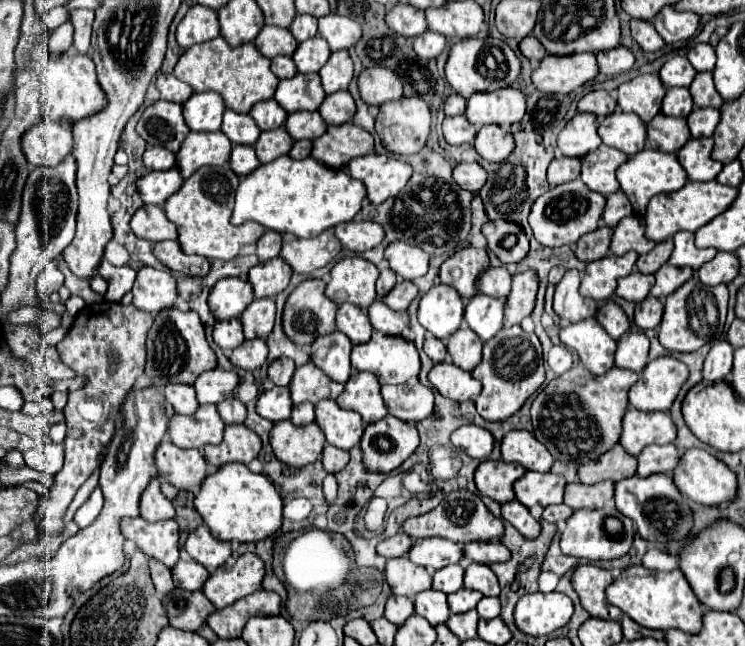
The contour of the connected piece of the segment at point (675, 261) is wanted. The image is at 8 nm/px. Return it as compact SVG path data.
M678 232L674 234L674 252L670 256L672 266L690 266L692 270L698 270L704 262L712 260L718 250L714 248L696 248L694 246L694 234L692 232Z

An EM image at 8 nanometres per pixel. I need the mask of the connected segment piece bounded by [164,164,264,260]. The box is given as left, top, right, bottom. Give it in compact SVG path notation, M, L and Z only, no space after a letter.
M204 166L196 170L188 180L184 180L182 190L166 202L164 212L178 228L178 244L186 254L200 254L208 260L232 260L240 246L254 244L262 234L264 228L254 222L246 222L240 226L230 224L230 214L234 208L234 194L238 188L238 176L230 170L230 166Z

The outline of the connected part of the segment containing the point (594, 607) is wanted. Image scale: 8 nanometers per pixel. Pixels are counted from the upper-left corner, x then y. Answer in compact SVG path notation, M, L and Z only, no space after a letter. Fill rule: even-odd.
M578 564L574 568L572 586L576 594L580 596L582 608L590 616L604 618L604 620L618 620L622 616L622 610L612 606L604 596L604 590L610 582L612 582L610 572L594 564Z

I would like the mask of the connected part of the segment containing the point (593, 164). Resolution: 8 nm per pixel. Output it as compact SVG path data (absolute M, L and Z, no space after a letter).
M600 144L594 152L582 158L582 180L584 184L604 196L614 194L620 184L616 180L616 168L628 160L622 150L614 150L606 144Z

